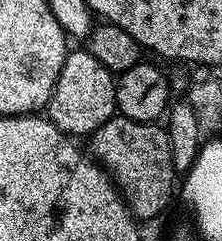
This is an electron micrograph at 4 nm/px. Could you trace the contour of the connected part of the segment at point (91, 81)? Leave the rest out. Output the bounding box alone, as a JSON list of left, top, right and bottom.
[45,47,116,134]

